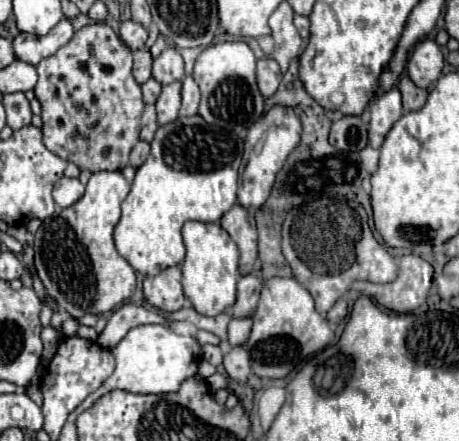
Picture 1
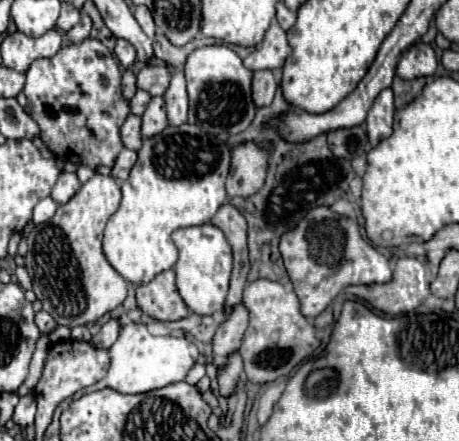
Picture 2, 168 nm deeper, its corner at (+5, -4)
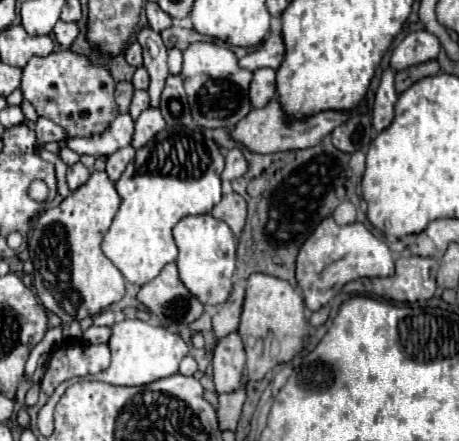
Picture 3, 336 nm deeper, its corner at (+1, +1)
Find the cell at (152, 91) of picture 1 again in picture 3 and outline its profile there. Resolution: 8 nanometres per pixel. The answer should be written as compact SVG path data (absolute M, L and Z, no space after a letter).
M136 90L134 92L134 98L132 98L132 104L130 104L130 116L136 120L140 116L140 112L146 110L148 106L150 106L148 90Z

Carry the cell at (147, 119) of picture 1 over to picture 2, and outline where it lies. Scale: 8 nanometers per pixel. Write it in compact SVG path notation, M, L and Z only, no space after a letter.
M128 115L126 117L124 125L120 127L120 137L122 137L124 147L134 149L134 151L140 149L142 139L140 139L140 117L138 115Z

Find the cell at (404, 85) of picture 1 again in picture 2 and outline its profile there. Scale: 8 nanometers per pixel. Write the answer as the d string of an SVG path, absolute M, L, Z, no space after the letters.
M394 77L392 91L394 91L394 103L396 103L396 107L400 109L400 107L408 105L414 97L418 97L418 93L422 91L422 87L424 87L424 79L406 81L406 79Z

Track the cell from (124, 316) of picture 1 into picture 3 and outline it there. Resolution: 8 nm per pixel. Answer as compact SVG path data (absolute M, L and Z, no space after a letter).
M90 326L84 332L84 340L94 342L94 344L102 344L102 342L110 340L110 334L112 334L112 330L108 326Z

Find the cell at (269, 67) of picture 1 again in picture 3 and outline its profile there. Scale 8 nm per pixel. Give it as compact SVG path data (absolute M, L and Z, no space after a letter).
M260 68L250 82L250 102L254 108L264 108L276 96L276 70Z

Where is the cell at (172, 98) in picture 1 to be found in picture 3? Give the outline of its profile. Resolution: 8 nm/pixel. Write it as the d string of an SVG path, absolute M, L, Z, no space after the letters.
M148 108L144 110L138 120L136 120L136 132L132 138L132 146L134 148L142 148L146 142L150 142L150 138L154 138L154 134L158 134L162 128L166 126L162 114L158 108Z

